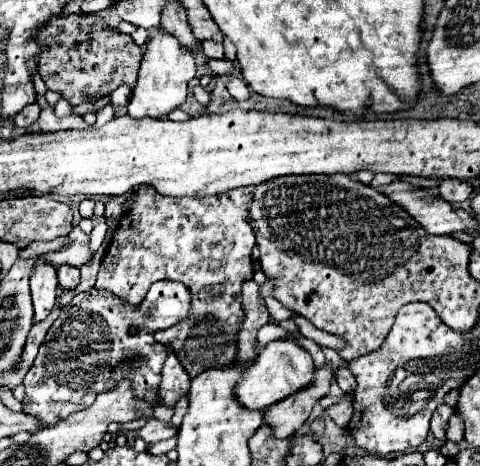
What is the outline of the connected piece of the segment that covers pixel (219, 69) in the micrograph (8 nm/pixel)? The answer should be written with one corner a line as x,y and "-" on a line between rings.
223,59
223,61
211,61
211,63
209,63
209,69
211,69
213,75
219,75
219,77
221,77
221,75
229,75
233,65
235,65
235,63

